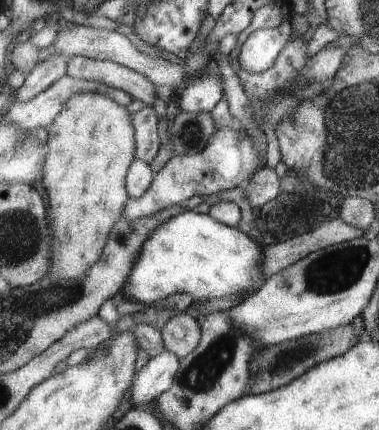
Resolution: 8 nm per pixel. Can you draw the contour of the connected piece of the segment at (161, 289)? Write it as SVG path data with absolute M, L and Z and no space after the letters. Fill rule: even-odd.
M185 209L159 223L154 231L147 235L139 249L134 265L127 273L126 283L123 285L123 298L128 302L153 305L171 294L189 294L193 299L243 298L246 292L256 291L265 279L260 278L261 248L239 231L238 227L230 227L217 222L208 213L202 214Z

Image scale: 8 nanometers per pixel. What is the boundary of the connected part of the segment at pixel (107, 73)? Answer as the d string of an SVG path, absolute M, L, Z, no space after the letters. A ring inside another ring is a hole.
M75 55L67 62L66 75L76 79L104 82L125 91L132 99L141 100L147 108L152 106L154 95L150 79L112 60Z

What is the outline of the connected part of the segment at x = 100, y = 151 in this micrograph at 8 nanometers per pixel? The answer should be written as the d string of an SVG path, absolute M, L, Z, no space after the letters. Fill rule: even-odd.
M79 93L65 104L47 131L48 155L42 180L49 198L48 220L52 228L52 261L47 276L61 283L73 283L85 277L90 268L99 262L111 231L124 216L129 198L127 169L135 159L134 127L127 108L122 104L99 93Z

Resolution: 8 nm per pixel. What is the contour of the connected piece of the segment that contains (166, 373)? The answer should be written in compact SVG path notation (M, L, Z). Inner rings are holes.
M165 350L150 358L135 374L134 384L129 390L129 403L149 407L172 383L180 360Z

